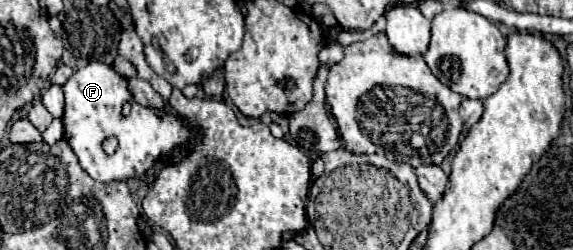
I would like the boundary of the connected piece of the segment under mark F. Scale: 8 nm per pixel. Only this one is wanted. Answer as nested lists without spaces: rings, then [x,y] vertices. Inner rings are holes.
[[[91,61],[89,65],[77,69],[71,79],[63,85],[65,91],[65,113],[63,113],[63,123],[65,123],[65,139],[69,141],[69,145],[73,147],[75,155],[79,157],[81,167],[95,179],[101,183],[109,183],[109,181],[125,181],[131,177],[141,177],[145,175],[145,171],[163,157],[177,157],[183,147],[189,145],[189,141],[193,139],[193,131],[191,127],[177,115],[167,113],[165,117],[157,117],[149,107],[143,107],[139,103],[133,101],[131,91],[127,87],[127,79],[117,75],[117,71],[105,63],[99,61]],[[125,103],[131,103],[131,111],[129,115],[123,115],[121,109]],[[107,137],[115,137],[119,141],[119,147],[115,151],[113,157],[105,155],[105,151],[101,149],[101,143]]]

